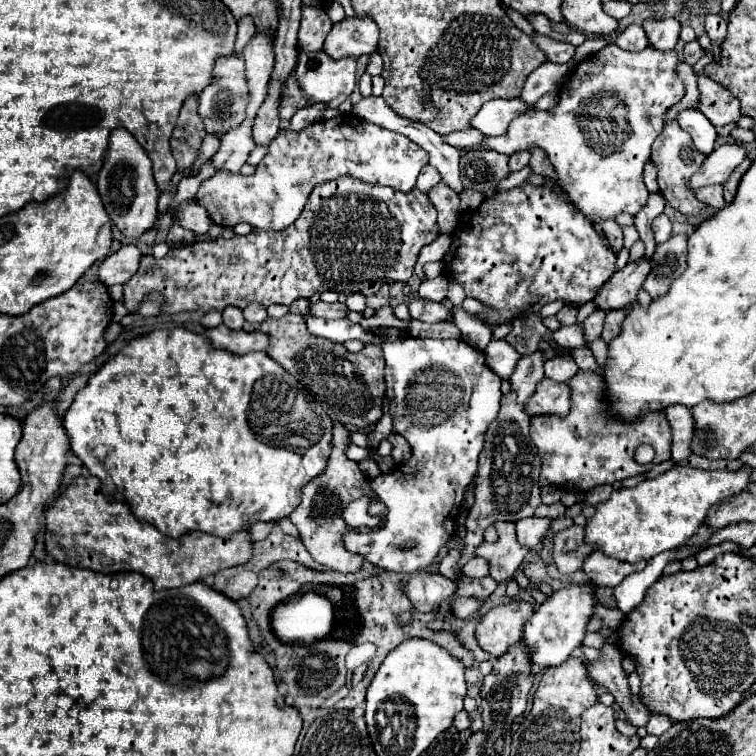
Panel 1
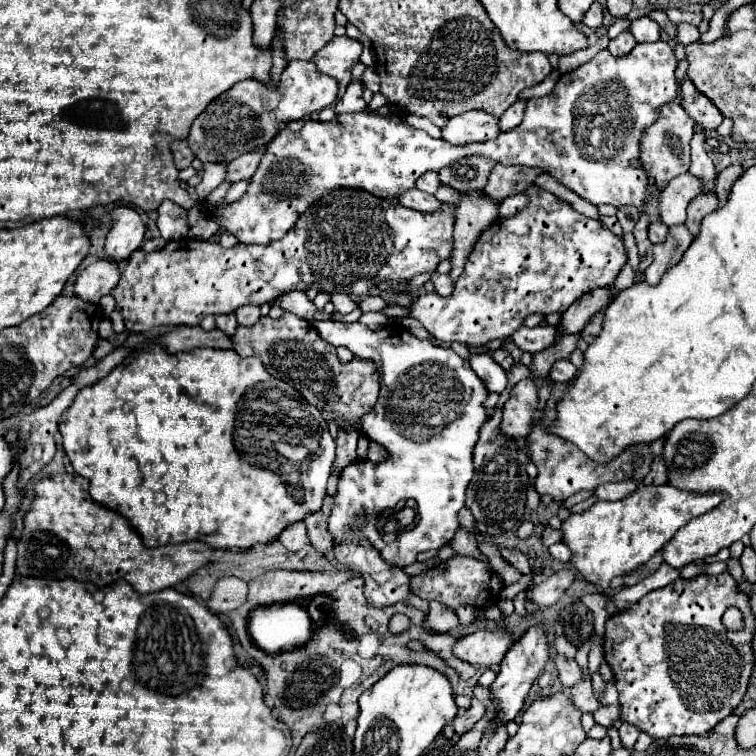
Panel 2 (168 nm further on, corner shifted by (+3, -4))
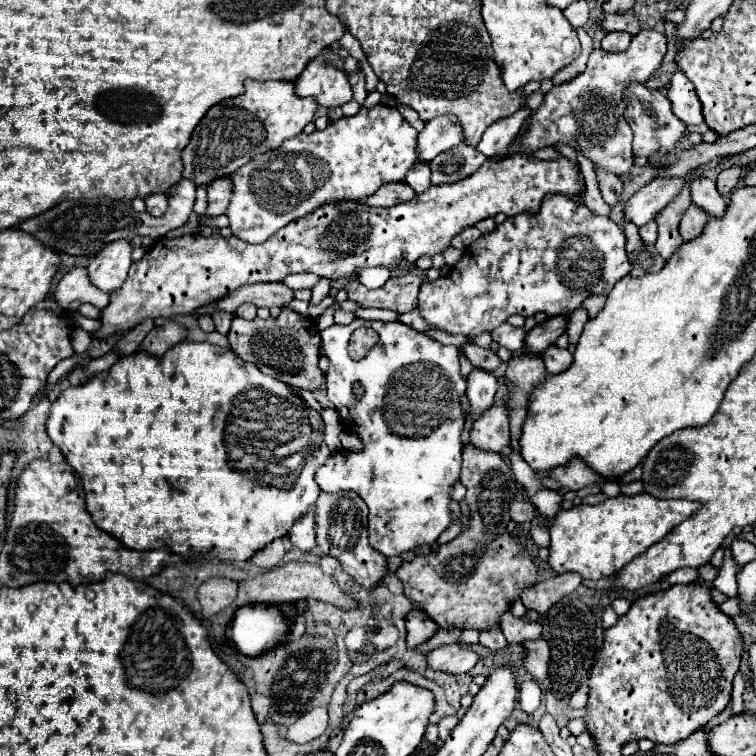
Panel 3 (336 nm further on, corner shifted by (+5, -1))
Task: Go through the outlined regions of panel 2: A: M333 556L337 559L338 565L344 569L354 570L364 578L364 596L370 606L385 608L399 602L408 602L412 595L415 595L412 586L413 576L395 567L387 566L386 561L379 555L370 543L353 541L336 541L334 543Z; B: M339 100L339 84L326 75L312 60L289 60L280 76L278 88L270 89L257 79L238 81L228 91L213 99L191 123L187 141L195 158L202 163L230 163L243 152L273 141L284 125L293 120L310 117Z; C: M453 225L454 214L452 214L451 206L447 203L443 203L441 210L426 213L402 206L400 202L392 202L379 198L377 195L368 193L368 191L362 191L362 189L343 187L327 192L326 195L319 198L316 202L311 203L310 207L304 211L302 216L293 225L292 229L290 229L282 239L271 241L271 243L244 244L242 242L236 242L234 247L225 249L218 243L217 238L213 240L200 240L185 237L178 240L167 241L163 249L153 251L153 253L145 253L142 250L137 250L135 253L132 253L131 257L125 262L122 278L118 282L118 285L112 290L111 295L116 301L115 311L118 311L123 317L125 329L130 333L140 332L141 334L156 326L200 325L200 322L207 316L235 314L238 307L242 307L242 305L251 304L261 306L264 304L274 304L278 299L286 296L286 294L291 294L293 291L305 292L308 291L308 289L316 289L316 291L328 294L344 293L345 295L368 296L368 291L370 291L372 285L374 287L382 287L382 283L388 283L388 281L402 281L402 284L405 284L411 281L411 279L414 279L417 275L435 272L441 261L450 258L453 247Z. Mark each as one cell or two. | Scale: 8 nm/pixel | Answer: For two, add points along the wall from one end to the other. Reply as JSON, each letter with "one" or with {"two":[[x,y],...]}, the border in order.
{"A":"one","B":"one","C":"one"}

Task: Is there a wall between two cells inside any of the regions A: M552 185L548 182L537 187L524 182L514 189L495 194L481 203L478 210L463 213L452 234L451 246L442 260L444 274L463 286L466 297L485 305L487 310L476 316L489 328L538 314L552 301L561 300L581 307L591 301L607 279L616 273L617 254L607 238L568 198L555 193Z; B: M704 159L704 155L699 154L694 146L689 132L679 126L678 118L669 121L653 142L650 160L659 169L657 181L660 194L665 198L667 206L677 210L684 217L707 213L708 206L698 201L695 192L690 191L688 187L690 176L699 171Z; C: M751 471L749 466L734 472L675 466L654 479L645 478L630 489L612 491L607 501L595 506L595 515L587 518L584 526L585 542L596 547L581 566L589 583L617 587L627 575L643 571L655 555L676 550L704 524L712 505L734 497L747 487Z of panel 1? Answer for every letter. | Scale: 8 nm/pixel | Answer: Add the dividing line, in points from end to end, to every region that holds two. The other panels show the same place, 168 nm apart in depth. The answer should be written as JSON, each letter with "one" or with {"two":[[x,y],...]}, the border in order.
{"A":"one","B":"one","C":{"two":[[596,550],[598,549],[618,560],[636,562],[643,559],[646,562]]}}

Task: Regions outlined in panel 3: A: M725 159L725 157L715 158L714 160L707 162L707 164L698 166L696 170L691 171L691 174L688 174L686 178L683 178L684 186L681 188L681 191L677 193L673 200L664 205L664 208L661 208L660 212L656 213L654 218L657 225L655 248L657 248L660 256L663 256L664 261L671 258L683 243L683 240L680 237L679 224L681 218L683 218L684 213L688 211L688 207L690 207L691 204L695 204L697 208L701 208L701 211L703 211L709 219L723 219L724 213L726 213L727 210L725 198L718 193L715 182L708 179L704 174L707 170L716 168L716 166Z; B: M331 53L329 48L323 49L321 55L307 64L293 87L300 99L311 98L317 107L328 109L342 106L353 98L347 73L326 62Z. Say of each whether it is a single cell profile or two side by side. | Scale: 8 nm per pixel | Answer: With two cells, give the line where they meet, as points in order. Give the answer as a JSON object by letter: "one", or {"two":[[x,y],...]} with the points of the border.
{"A":{"two":[[705,175],[696,176],[690,182],[690,200],[693,203]]},"B":"one"}

